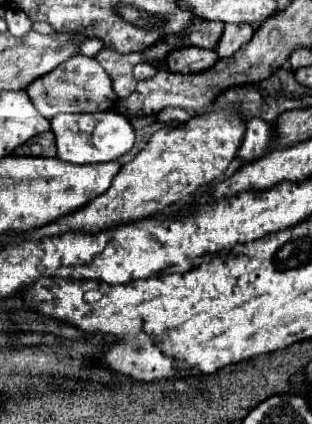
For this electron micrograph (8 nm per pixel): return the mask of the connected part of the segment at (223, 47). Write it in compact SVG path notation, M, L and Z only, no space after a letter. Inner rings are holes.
M225 24L223 36L221 36L219 46L215 50L217 50L217 54L221 58L229 58L229 56L233 56L239 50L239 46L245 46L253 34L255 34L255 30L253 30L251 24L243 24L243 26Z

